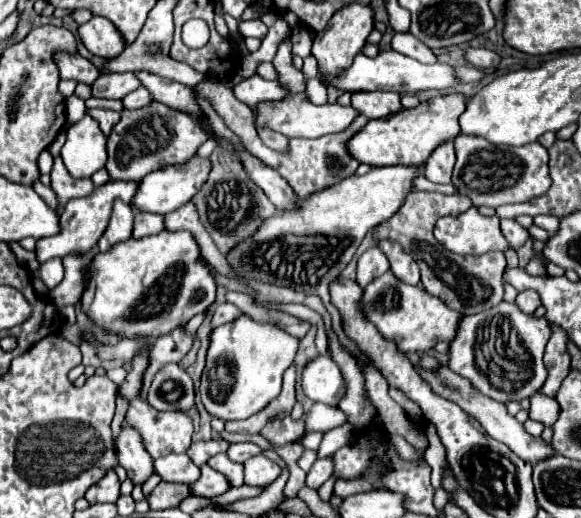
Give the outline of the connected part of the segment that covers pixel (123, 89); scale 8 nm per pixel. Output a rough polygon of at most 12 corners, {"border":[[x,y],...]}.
{"border":[[132,72],[100,74],[92,84],[96,98],[124,98],[140,80]]}

